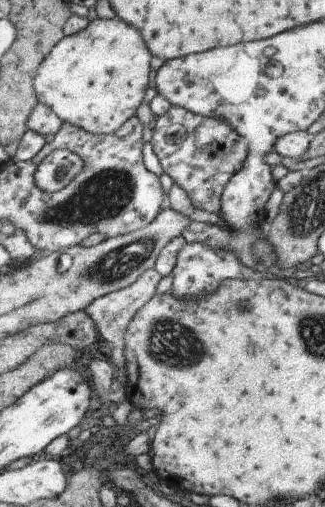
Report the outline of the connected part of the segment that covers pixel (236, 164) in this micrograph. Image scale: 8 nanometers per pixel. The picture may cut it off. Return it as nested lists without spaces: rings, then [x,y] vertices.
[[[181,105],[154,119],[153,147],[164,172],[180,186],[194,207],[221,214],[221,199],[225,186],[245,167],[249,145],[225,119],[203,117],[187,111]]]

